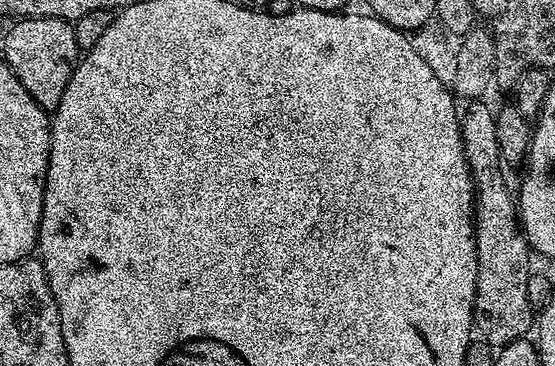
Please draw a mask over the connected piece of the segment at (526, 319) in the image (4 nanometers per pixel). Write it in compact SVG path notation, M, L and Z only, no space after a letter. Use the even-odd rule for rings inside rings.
M480 111L480 115L463 114L468 118L468 123L462 119L460 121L460 136L462 137L462 145L464 146L464 155L468 159L468 172L472 175L472 186L474 188L474 218L476 220L476 256L478 257L478 281L476 282L476 308L472 314L474 320L475 330L478 332L479 338L483 342L488 343L494 349L505 347L507 343L513 343L519 339L525 338L529 333L528 330L533 330L534 327L534 309L530 305L530 301L526 297L526 285L528 284L528 277L530 268L528 268L528 255L530 256L530 248L528 246L528 239L524 235L524 228L522 220L518 214L518 203L512 200L512 195L508 192L508 187L504 184L504 175L500 172L502 170L500 159L498 141L495 139L495 123L496 117L493 115L484 115L484 111Z

